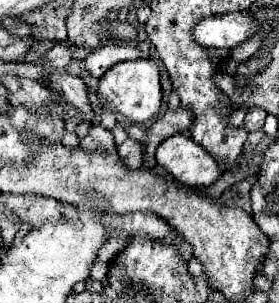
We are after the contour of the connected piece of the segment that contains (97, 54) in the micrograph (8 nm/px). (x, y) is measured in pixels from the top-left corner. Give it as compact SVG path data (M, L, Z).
M104 44L82 60L82 66L94 78L102 78L114 64L144 58L144 50L130 44Z

